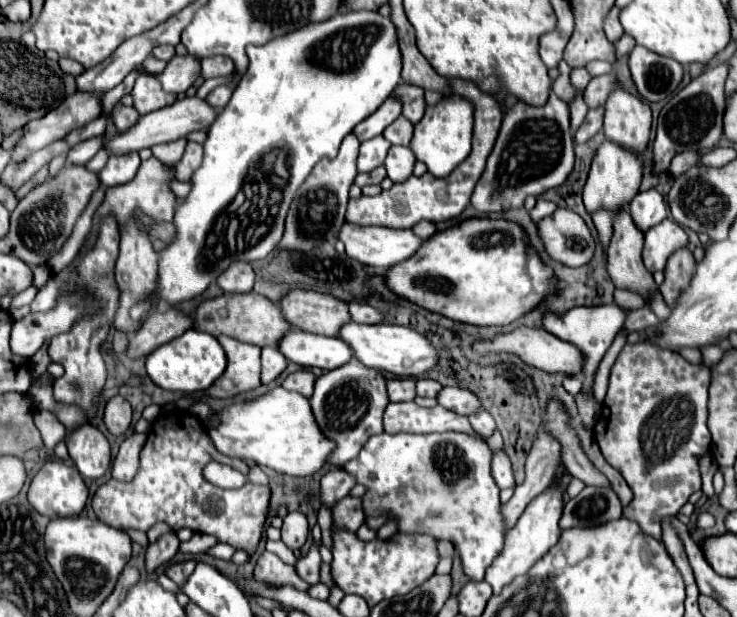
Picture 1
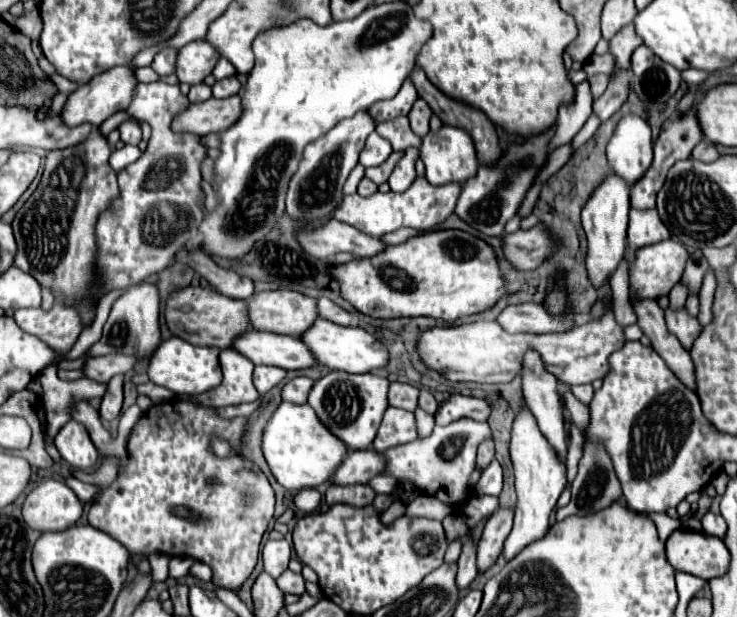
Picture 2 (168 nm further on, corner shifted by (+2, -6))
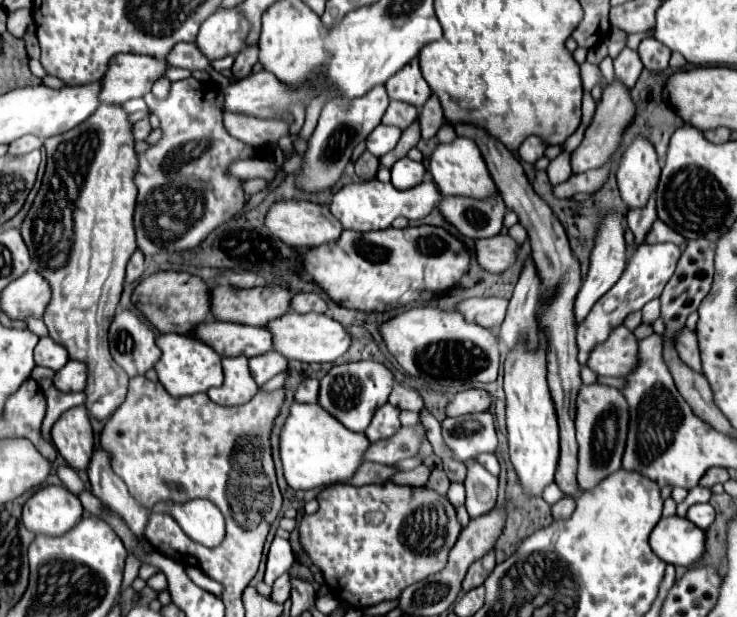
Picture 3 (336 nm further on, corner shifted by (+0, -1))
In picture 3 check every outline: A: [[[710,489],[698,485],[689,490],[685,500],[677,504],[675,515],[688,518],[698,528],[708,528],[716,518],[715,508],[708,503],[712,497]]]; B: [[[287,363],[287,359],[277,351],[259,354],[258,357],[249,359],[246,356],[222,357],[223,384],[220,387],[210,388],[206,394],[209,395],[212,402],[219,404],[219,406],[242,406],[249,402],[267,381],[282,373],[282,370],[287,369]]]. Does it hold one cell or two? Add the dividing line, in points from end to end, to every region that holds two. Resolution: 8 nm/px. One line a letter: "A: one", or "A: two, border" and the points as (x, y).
A: two, border (707, 503), (696, 502), (685, 512), (685, 516)
B: two, border (248, 359), (247, 364), (250, 375), (261, 387)

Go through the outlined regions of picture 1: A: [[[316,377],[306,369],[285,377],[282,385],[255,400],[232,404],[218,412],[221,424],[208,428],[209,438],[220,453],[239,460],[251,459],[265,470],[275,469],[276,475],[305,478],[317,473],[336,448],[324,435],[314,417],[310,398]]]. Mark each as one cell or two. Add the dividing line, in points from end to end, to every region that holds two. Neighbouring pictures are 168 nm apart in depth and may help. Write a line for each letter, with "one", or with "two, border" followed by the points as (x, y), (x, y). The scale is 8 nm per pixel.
A: two, border (281, 386), (295, 391), (309, 398)

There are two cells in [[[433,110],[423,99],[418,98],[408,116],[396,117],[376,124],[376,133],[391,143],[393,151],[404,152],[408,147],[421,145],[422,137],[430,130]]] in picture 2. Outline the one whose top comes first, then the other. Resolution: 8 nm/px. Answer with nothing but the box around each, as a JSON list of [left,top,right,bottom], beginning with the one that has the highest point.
[[408,98,433,137],[376,116,421,152]]

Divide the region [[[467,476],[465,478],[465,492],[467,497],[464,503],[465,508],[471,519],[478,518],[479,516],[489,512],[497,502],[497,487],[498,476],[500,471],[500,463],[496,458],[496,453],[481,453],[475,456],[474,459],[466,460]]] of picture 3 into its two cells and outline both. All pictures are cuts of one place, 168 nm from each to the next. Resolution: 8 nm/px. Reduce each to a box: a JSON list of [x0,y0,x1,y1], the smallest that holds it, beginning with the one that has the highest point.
[[474,453,500,476],[464,459,498,519]]

